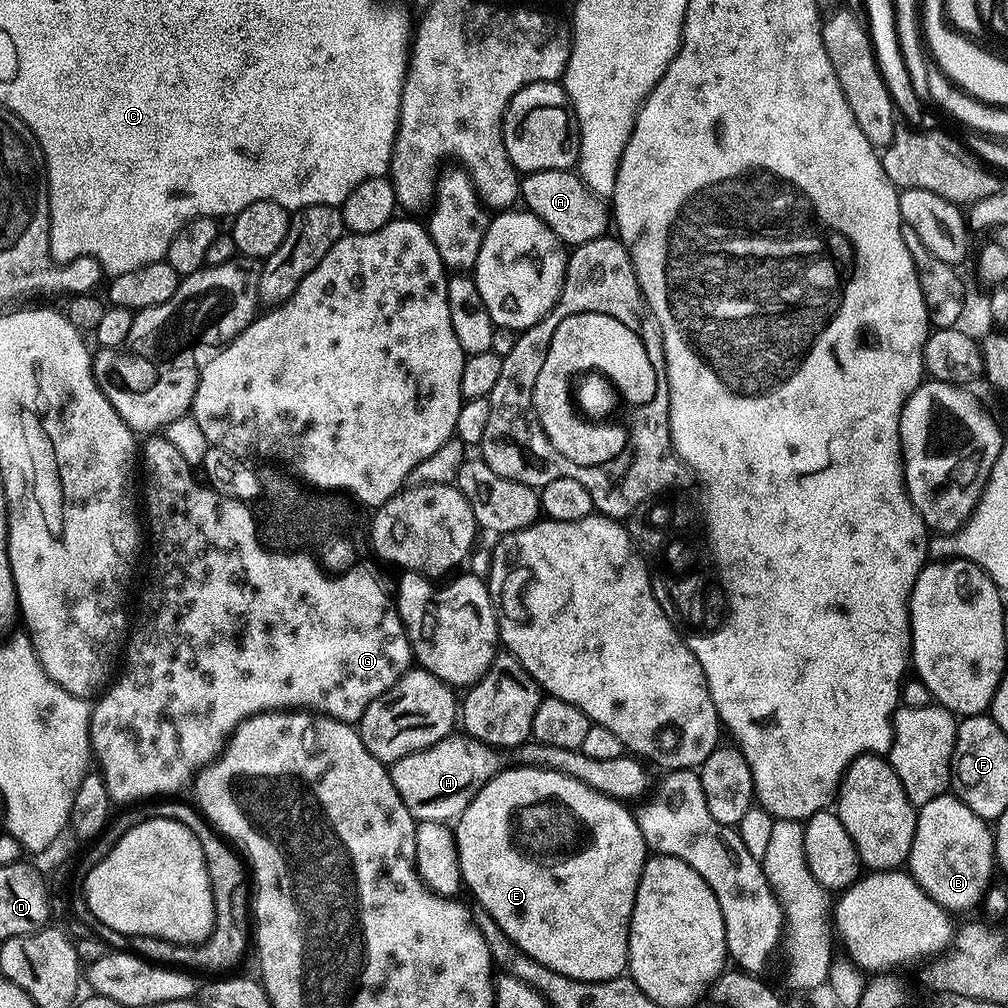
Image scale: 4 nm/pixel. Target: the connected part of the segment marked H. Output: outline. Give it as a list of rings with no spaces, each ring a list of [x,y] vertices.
[[[453,734],[434,742],[434,746],[406,754],[390,766],[392,781],[406,802],[406,810],[417,820],[455,822],[466,806],[502,767],[497,751],[467,734]]]

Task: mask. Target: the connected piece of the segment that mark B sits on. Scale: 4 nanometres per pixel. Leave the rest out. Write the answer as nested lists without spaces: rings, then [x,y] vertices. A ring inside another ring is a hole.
[[[945,794],[919,805],[916,833],[908,855],[907,871],[943,908],[953,913],[972,908],[985,899],[992,880],[996,846],[989,821],[984,820],[955,794]]]

